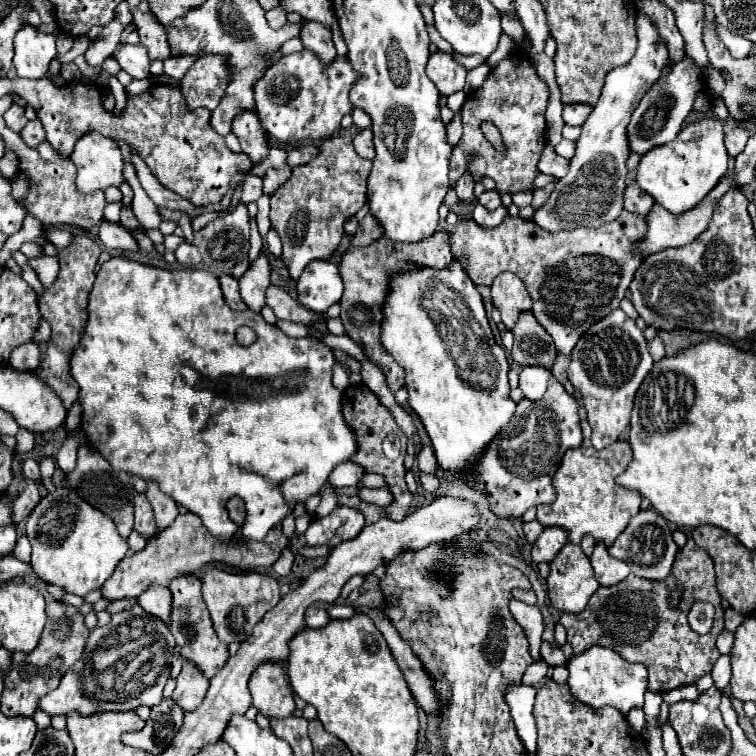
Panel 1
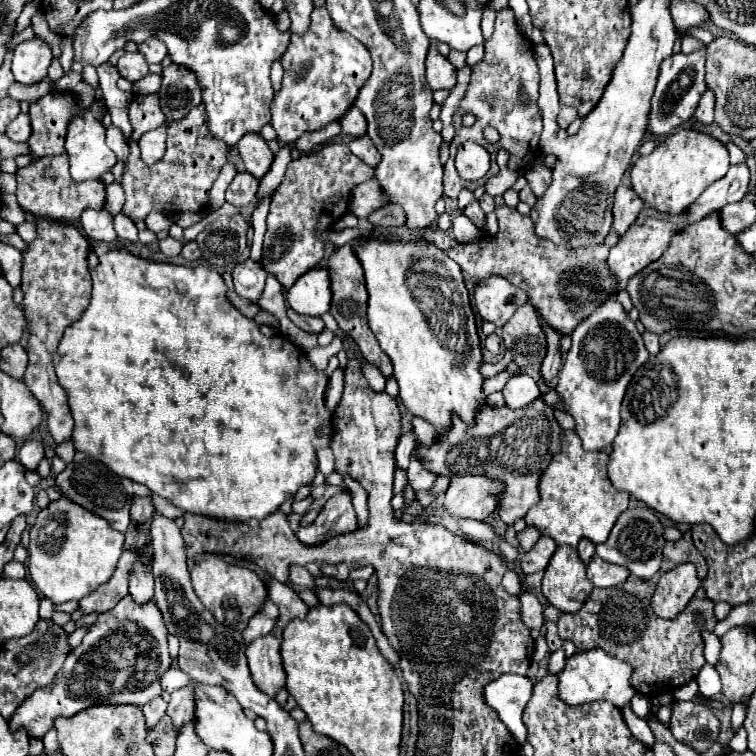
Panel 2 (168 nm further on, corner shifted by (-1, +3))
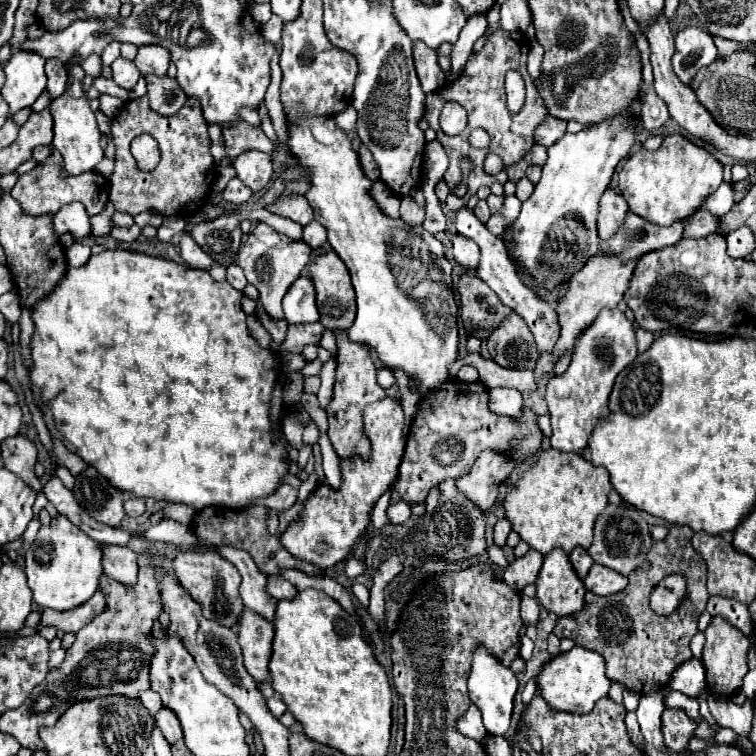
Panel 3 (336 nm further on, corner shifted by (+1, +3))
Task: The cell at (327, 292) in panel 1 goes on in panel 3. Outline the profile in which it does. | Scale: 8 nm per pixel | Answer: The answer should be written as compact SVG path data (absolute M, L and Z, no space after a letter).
M300 276L282 300L284 320L288 324L308 324L320 318L314 298L314 286L308 276Z

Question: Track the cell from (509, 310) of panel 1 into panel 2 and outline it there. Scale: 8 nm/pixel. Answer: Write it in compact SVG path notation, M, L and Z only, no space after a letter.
M502 276L480 280L474 294L474 304L482 320L494 322L498 328L502 328L524 302L528 302L528 294Z

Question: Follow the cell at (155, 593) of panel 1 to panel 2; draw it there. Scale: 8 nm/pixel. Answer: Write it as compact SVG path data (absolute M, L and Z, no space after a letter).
M138 564L130 576L130 596L136 600L136 604L146 604L154 598L154 576L150 570L140 568Z

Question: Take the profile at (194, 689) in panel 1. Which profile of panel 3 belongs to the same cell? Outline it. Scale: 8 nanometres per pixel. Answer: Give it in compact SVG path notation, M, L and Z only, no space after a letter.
M162 708L154 718L156 718L156 726L160 728L162 736L166 738L166 742L170 746L174 746L178 740L182 740L182 728L180 728L180 722L172 710Z

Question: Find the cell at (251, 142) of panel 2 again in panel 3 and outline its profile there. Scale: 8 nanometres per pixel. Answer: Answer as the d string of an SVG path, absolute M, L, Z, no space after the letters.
M244 152L242 156L236 158L234 162L236 176L252 190L252 192L262 192L268 188L268 184L274 178L274 166L272 158L264 152Z

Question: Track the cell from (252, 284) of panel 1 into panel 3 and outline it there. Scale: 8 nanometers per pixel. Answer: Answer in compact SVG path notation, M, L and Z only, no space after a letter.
M228 266L226 268L226 282L232 286L232 288L236 288L236 290L244 290L244 286L246 286L246 278L244 278L244 272L242 272L242 268L238 268L238 266Z

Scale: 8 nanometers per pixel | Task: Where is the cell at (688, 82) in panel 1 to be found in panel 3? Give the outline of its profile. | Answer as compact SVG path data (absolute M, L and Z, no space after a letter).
M688 26L676 34L676 50L672 56L672 66L676 76L688 84L690 78L704 66L712 64L718 56L712 36L698 28Z

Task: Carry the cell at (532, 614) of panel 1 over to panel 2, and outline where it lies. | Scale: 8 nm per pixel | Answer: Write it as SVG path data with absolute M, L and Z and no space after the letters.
M520 594L520 618L524 620L524 624L532 630L532 628L542 628L542 604L538 602L538 598L534 594Z

